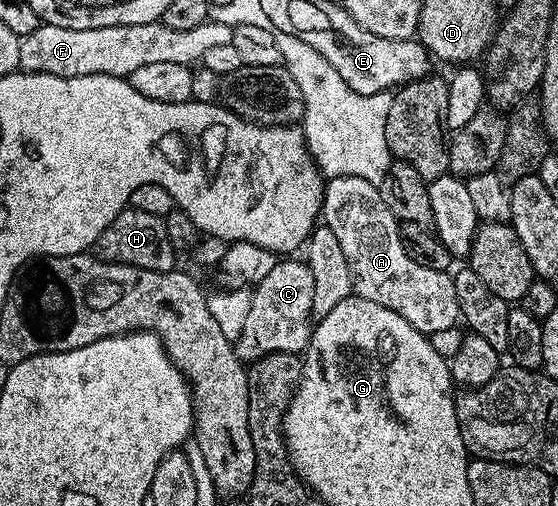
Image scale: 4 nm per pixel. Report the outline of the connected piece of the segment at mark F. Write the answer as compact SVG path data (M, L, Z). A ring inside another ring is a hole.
M160 20L158 22L150 22L149 24L125 24L124 26L106 26L105 28L61 28L57 24L41 24L33 32L22 35L19 40L19 70L25 74L48 74L49 76L97 76L98 74L108 74L109 76L117 76L118 78L127 78L133 72L137 72L137 68L141 68L144 64L161 64L167 61L169 64L185 64L191 66L198 63L205 56L205 52L221 44L229 44L231 42L232 27L221 24L220 22L205 21L197 24L197 28L169 28Z

